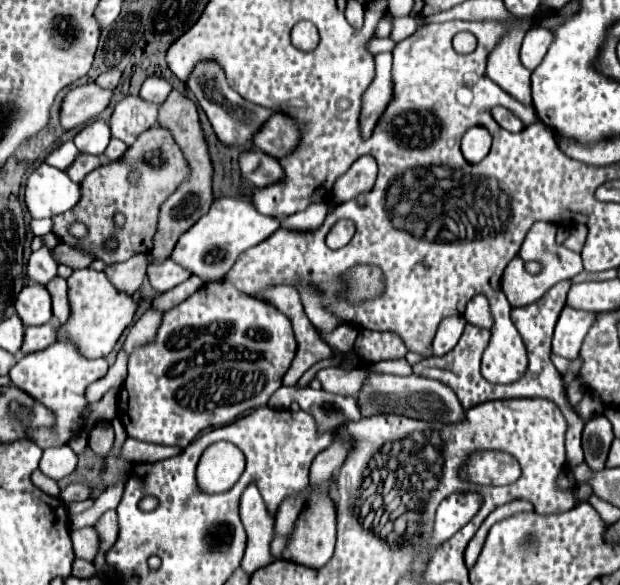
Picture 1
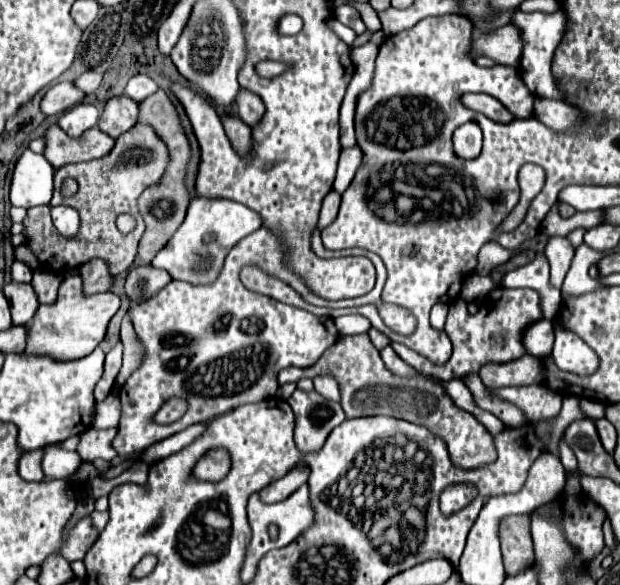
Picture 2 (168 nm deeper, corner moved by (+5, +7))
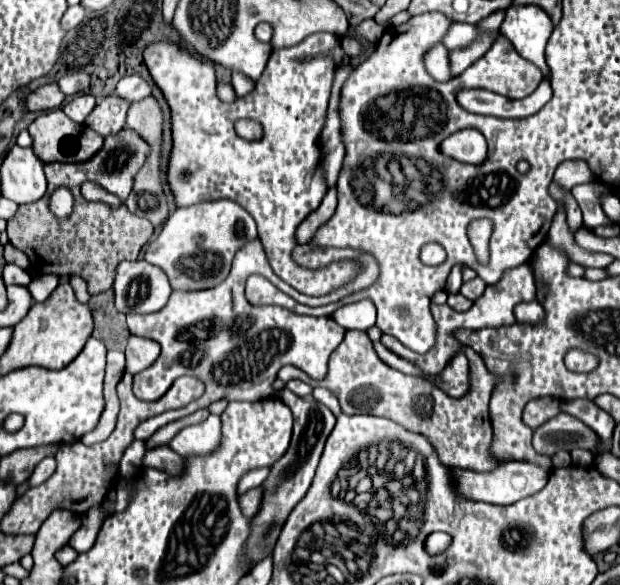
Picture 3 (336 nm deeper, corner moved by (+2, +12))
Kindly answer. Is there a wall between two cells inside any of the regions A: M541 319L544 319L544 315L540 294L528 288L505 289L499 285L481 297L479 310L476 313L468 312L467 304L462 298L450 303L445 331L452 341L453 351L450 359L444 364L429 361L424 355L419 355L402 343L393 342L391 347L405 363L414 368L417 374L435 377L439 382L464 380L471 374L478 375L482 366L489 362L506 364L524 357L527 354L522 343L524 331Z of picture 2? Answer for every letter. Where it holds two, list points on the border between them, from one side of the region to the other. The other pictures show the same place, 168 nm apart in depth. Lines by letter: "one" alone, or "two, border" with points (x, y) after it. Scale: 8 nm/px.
A: one

